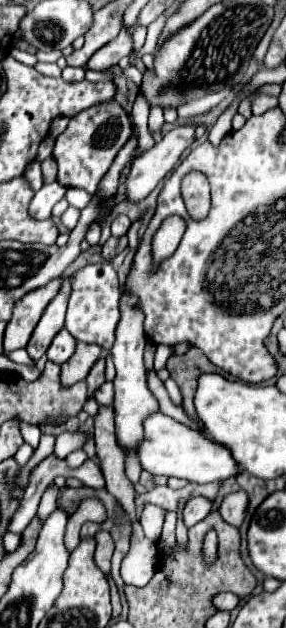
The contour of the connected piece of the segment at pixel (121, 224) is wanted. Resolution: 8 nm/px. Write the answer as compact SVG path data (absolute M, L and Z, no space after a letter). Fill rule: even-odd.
M125 215L115 217L113 223L111 223L111 233L113 233L113 237L123 237L123 235L129 231L129 225L131 225L131 221L129 221Z

